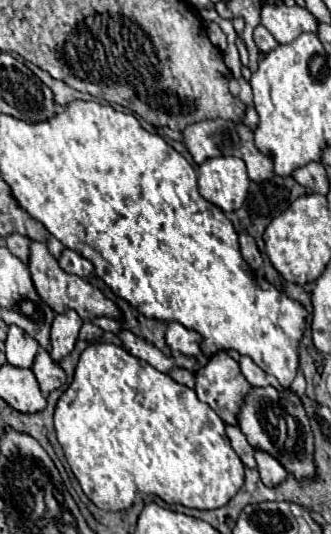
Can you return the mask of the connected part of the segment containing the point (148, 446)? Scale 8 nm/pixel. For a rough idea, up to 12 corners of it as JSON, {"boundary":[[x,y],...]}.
{"boundary":[[114,344],[54,412],[84,494],[214,510],[244,486],[222,418]]}

